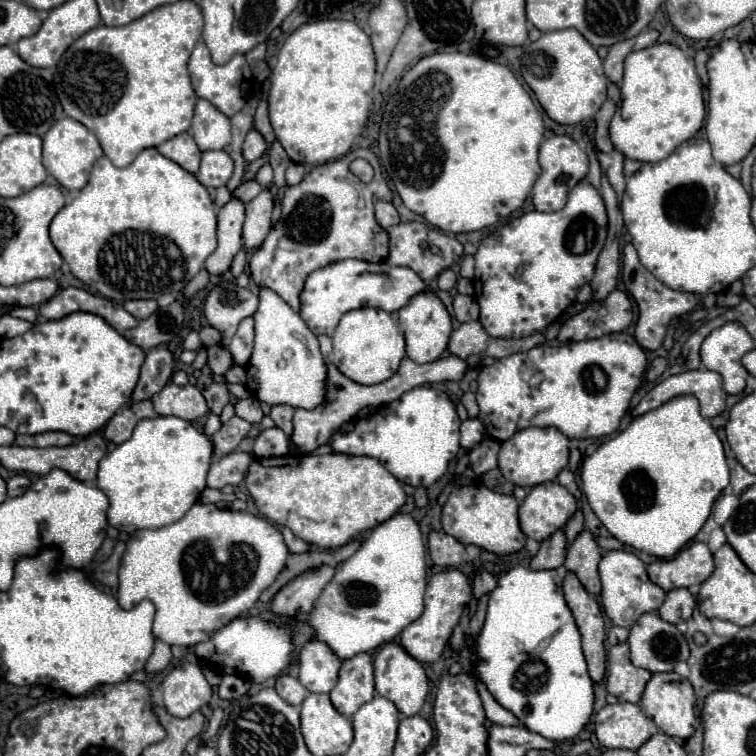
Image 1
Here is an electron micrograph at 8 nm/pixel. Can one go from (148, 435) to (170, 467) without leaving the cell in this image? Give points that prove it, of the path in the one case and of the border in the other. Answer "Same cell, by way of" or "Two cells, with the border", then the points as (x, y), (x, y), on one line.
Same cell, by way of (160, 452)

